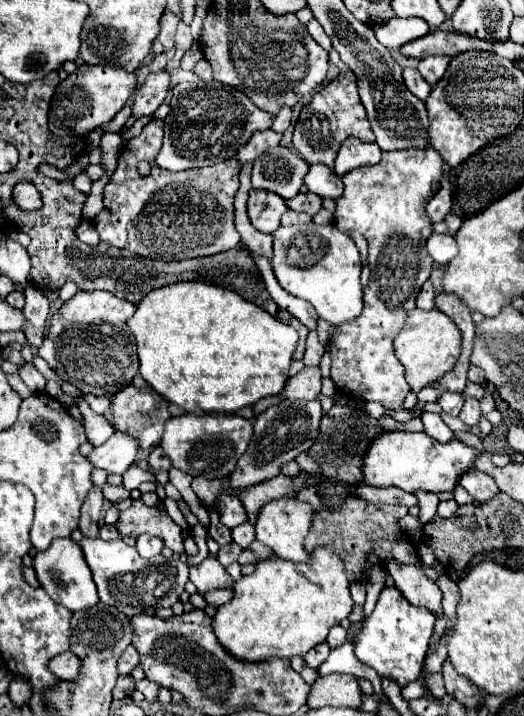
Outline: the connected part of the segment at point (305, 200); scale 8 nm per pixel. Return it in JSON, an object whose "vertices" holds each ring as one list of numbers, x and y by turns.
{"vertices":[[301,192,301,194,297,194,295,198,291,198,291,200,287,202,287,206,289,206,291,210,307,212,309,216,313,216,313,214,317,214,319,208,321,208,321,198,319,198,317,194,313,194,313,192]]}

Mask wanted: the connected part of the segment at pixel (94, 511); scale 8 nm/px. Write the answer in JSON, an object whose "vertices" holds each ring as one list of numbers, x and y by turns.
{"vertices":[[93,488,89,492,89,496,85,498,85,504,81,508,81,522,79,522,79,530,83,532,85,538,97,538,103,502,105,502,105,498,99,488]]}

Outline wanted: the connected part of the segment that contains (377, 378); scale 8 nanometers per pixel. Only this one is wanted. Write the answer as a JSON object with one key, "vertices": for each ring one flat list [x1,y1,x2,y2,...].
{"vertices":[[411,150,411,152,385,152,383,158,365,168,357,168,347,172,341,180,345,184,343,196,335,200,333,224,343,232,359,232,365,236,369,244,369,268,371,278,363,296,363,312,359,318,337,326,331,336,331,380,337,386,337,392,345,398,357,398,365,402,379,402,387,410,403,410,405,396,409,392,409,384,405,380,405,368,397,360,393,350,393,340,401,332,409,310,415,308,415,298,425,280,431,276,433,260,425,252,425,240,433,232,433,222,425,210,427,202,439,188,439,180,443,174,443,158,437,150]]}

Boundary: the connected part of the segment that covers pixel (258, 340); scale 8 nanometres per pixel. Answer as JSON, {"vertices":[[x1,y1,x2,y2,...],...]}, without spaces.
{"vertices":[[175,282,149,292,135,310,129,326,135,334,139,374,165,400,177,404,185,412,231,414,239,408,253,406,265,396,275,396,287,382,291,356,295,352,295,328,273,318,263,308,243,300,231,290,223,290,203,282]]}

